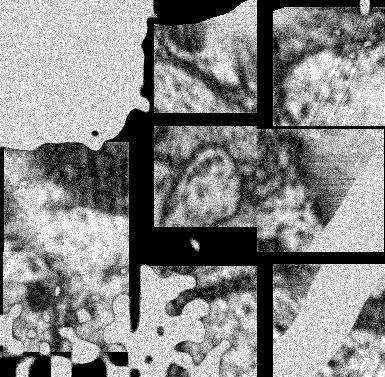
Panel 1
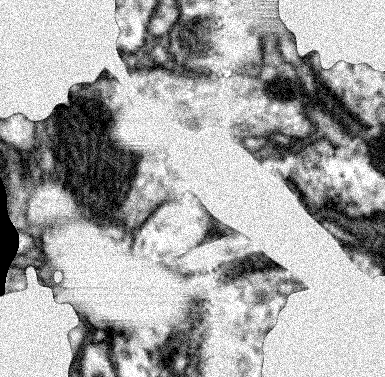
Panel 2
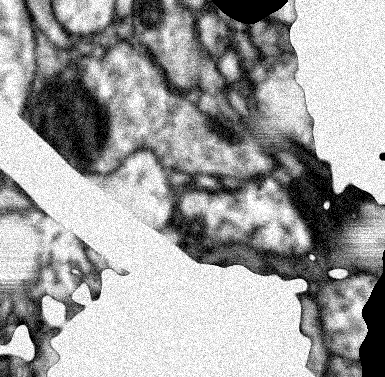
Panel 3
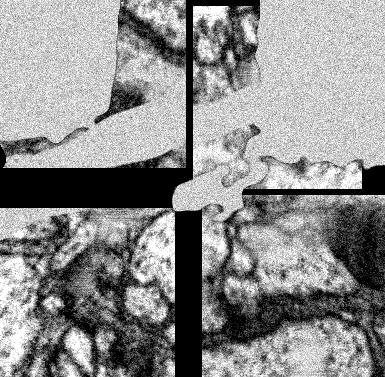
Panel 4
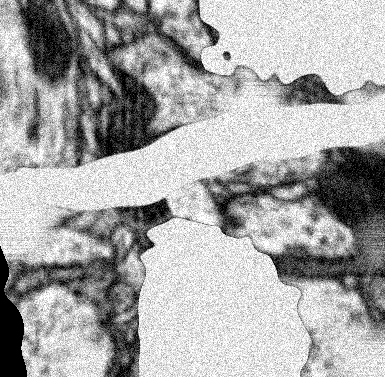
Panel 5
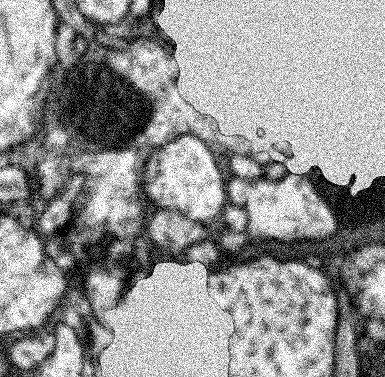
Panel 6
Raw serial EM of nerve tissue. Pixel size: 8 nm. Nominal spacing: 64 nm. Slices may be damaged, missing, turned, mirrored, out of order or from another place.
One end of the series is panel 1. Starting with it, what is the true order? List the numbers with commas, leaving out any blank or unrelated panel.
1, 2, 3, 6, 4, 5

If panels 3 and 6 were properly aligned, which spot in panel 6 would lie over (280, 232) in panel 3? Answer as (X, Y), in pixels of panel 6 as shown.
(306, 217)

